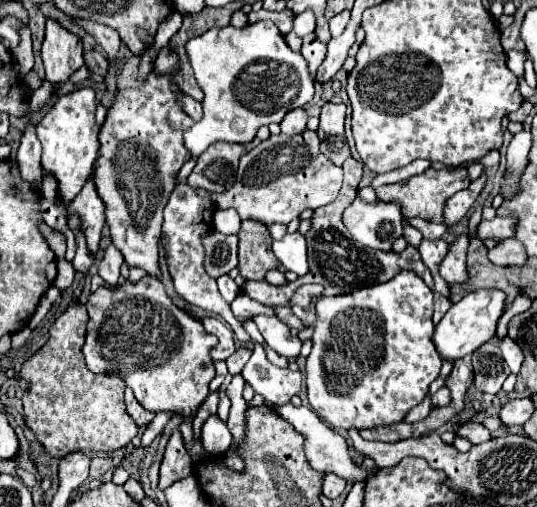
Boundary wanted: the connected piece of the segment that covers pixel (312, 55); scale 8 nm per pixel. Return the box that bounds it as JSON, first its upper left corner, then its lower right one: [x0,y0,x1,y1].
[301,32,325,78]

